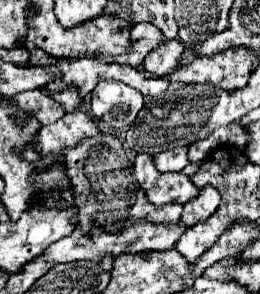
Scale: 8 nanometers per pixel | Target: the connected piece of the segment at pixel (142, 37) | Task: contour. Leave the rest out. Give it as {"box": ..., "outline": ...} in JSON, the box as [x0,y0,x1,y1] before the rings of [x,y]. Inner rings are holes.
{"box":[100,24,166,66],"outline":[[[136,24],[132,26],[132,52],[112,58],[112,56],[100,56],[102,62],[118,62],[118,64],[130,64],[130,66],[140,66],[146,58],[146,54],[150,54],[150,50],[154,50],[156,46],[160,46],[166,38],[162,36],[162,32],[154,26],[154,24]]]}

